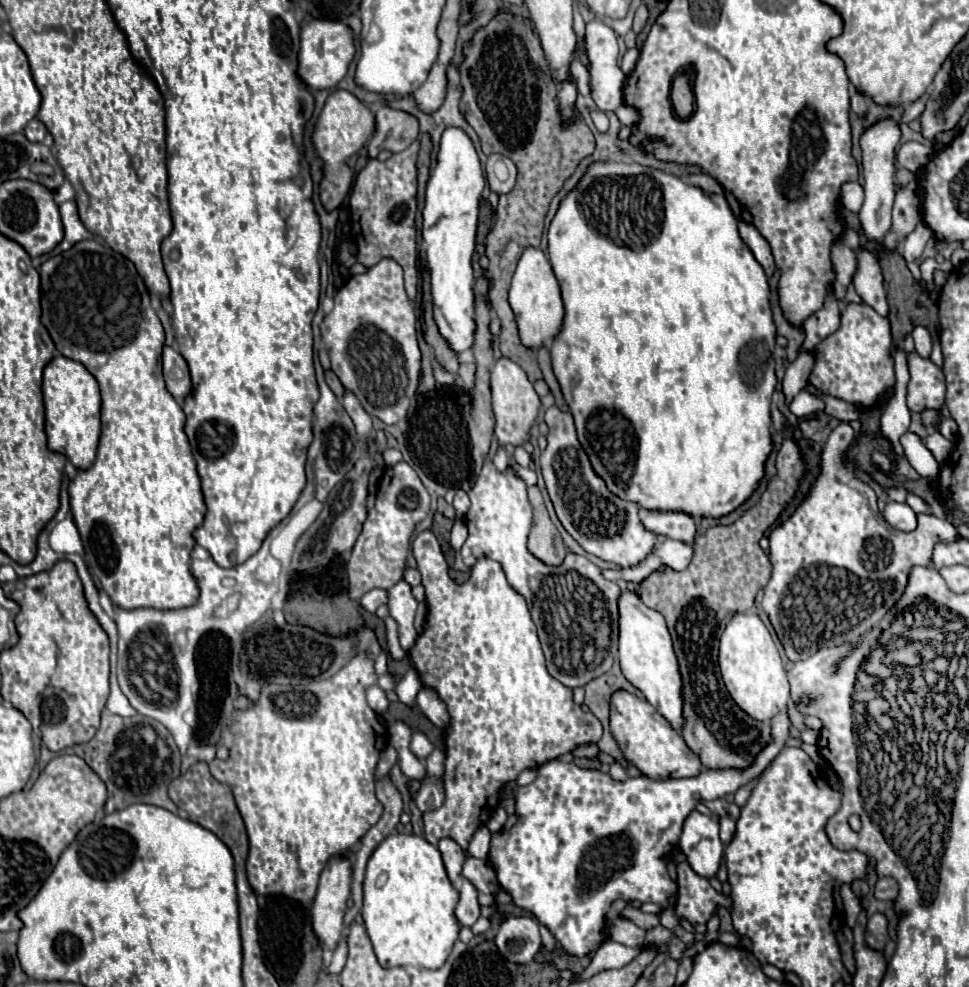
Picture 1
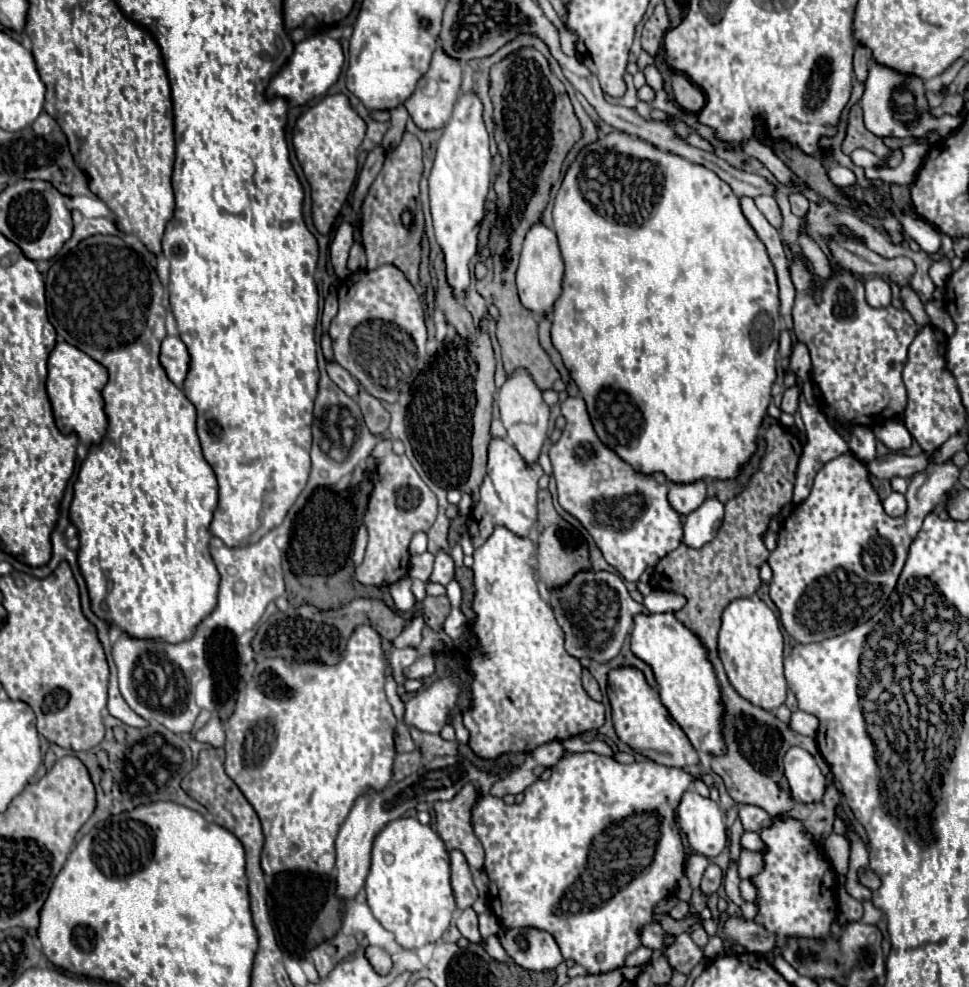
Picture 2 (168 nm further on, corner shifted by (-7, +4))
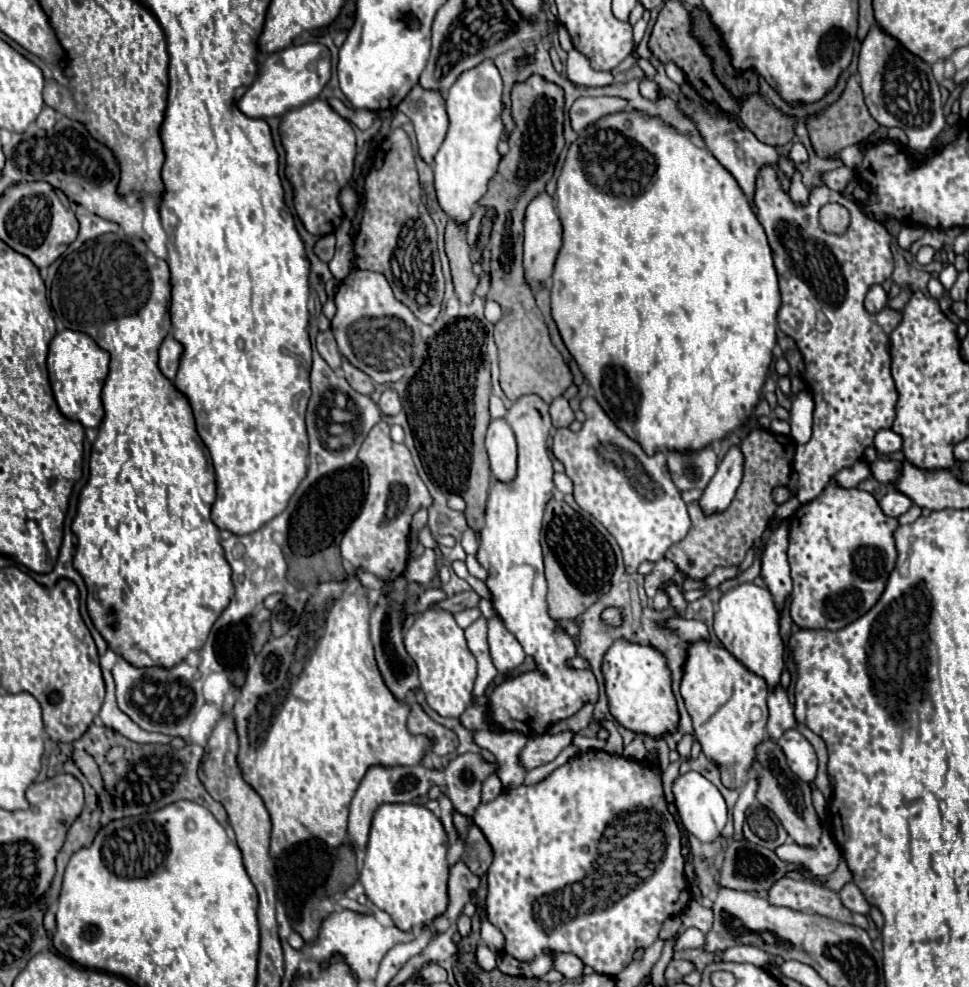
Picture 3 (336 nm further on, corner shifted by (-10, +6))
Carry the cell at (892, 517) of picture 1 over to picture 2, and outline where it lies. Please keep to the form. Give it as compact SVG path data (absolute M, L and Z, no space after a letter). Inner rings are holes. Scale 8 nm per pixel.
M893 492L885 502L883 502L883 508L889 516L903 516L907 512L907 500L903 494L899 492Z

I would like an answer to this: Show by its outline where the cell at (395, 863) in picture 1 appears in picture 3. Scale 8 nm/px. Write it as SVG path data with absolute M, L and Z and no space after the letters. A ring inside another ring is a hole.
M382 804L374 812L360 882L366 896L388 912L400 930L430 924L448 904L448 836L442 822L420 804Z

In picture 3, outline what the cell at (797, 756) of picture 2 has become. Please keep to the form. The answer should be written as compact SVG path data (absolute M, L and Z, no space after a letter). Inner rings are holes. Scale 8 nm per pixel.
M794 728L786 730L778 740L778 746L784 750L786 762L796 776L800 776L806 782L812 782L816 778L816 770L818 770L816 752L812 744L798 730Z

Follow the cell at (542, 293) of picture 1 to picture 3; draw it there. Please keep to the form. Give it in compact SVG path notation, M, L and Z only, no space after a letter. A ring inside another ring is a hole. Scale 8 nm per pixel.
M540 192L526 206L524 214L524 270L528 282L536 282L538 286L546 284L546 280L552 276L560 246L562 246L562 224L554 206L554 198L548 192Z

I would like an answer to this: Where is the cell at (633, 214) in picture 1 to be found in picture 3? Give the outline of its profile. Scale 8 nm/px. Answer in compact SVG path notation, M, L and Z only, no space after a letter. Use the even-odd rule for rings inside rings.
M640 110L608 114L596 120L584 130L580 138L572 142L562 166L556 188L558 214L564 228L564 240L560 254L554 262L552 274L552 318L562 334L562 340L582 374L590 380L594 396L604 412L618 422L618 426L634 440L642 444L648 454L656 450L700 450L714 440L726 436L726 432L738 428L752 414L760 400L760 390L766 382L766 372L772 362L772 348L776 344L780 290L778 276L772 262L772 252L756 214L736 178L716 162L706 148L692 144L690 136L678 132L662 118L646 116Z

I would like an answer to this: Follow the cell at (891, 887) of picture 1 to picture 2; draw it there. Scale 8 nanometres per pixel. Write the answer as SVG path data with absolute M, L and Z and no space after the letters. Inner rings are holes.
M861 868L861 870L859 870L859 882L861 882L863 886L871 888L873 892L881 886L881 878L879 878L871 868Z

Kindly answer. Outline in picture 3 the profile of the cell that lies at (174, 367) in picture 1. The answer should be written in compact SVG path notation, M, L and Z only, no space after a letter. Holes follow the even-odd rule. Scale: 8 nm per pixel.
M168 334L168 336L164 338L164 342L162 342L162 346L160 346L160 360L158 360L160 372L162 372L168 380L174 380L174 376L176 376L176 372L178 372L180 354L182 354L180 342L176 342L176 340Z

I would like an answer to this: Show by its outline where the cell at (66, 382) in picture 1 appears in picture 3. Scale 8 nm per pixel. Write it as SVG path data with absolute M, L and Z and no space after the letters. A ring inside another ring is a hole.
M62 330L52 338L48 348L48 374L54 398L66 418L78 420L86 428L100 426L104 418L100 392L108 376L108 362L108 352L102 350L88 334L80 334L76 330Z

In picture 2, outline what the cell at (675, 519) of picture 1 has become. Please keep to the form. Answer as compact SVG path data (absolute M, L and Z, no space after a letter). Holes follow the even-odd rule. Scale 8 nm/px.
M705 482L669 484L669 504L677 514L689 516L689 512L695 512L703 502L705 502Z

